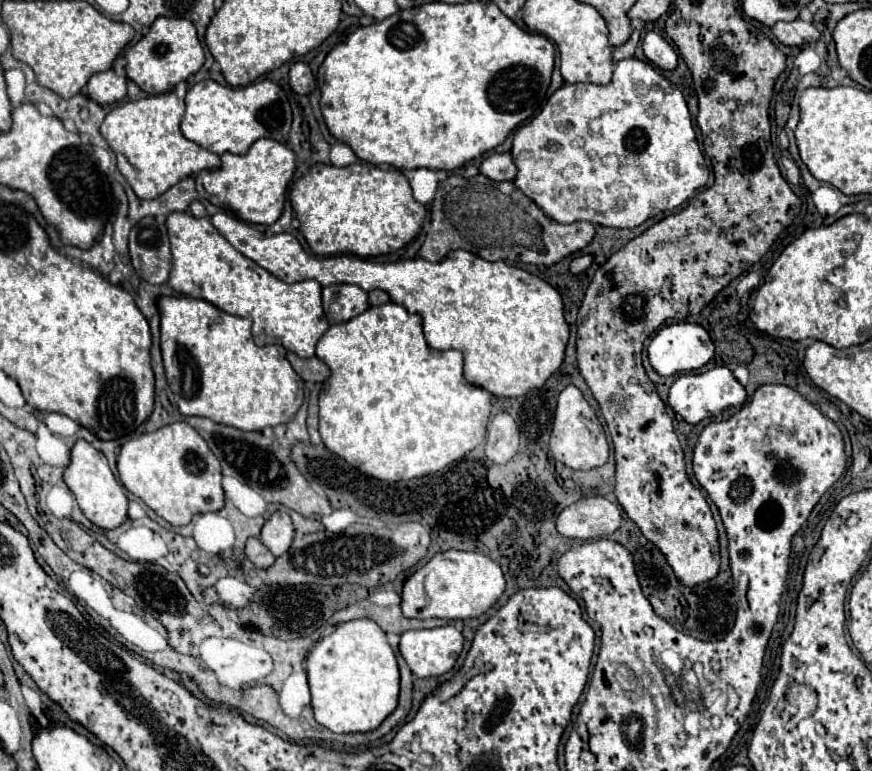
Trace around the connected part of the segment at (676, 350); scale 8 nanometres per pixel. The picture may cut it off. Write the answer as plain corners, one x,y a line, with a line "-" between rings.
674,323
658,331
658,335
648,345
648,359
652,369
662,375
670,377
680,371
692,371
704,367
714,357
714,345
710,341
710,335
704,327
696,323

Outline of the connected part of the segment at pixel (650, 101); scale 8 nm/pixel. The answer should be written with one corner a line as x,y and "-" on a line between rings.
622,59
616,63
614,77
608,85
594,85
594,83
564,83
546,103
546,107
526,125
522,125
512,141
512,157
518,167
518,175
514,179
516,187
524,191
550,219
558,223
576,223
576,221
590,221
594,225
604,225
604,227
636,227
642,225
646,219
660,215
664,211
672,211
678,205
682,205
686,199
694,197
694,193
708,183
708,167
704,153
698,147
696,133
692,129
692,117
684,95
680,89
670,83
666,77
662,77
650,63
644,63
640,59

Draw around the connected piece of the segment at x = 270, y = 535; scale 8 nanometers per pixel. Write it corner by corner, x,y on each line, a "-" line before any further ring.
274,511
260,533
260,541
272,551
274,557
280,557
288,551
288,545
292,545
294,539
294,525
286,511

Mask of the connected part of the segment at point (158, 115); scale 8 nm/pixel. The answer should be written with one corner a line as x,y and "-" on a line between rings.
172,91
144,97
138,101
128,101
124,105
114,107
106,115
100,133
108,141
114,155
118,157
120,173
126,177
126,181
140,199
156,199
172,185
176,185
176,181
196,175
202,169
220,165
216,153
210,153
208,149
180,135
182,117
184,101
178,99

